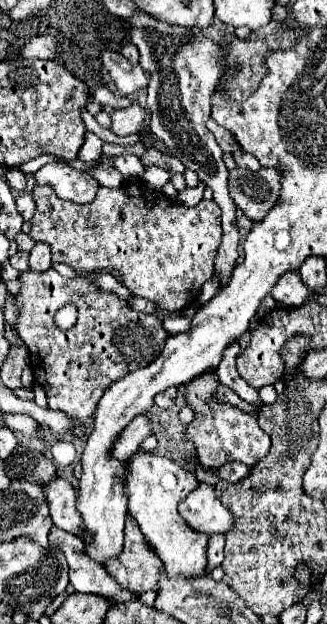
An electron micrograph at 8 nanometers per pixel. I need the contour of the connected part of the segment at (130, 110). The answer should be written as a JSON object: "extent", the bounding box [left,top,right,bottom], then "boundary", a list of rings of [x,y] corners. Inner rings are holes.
{"extent":[111,105,143,137],"boundary":[[[129,105],[125,109],[117,109],[113,115],[111,115],[111,133],[119,135],[119,137],[125,137],[125,135],[131,135],[135,133],[141,123],[143,123],[143,107],[141,105]]]}

